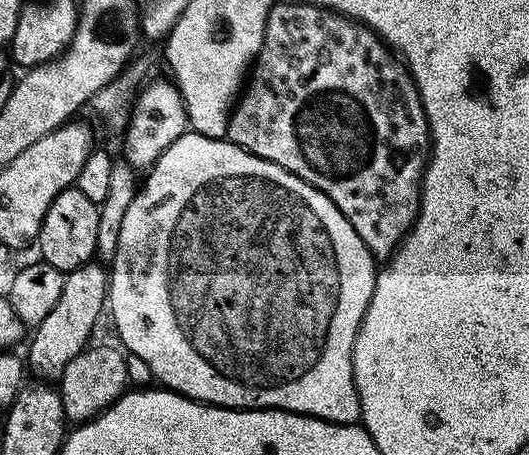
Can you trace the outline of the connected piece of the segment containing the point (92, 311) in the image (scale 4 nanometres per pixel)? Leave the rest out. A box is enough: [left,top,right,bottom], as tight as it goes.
[27,260,109,380]

